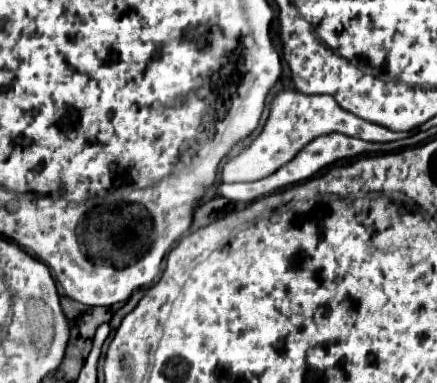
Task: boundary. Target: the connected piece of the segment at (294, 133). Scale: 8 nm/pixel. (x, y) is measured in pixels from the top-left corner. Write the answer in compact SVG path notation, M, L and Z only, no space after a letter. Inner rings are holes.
M282 90L278 92L272 102L270 102L270 116L262 128L262 132L242 146L238 154L228 156L220 170L220 182L252 182L270 176L276 172L282 164L290 162L292 156L306 146L312 138L328 132L340 132L346 136L354 136L360 140L368 142L392 142L398 138L406 138L410 134L415 134L418 130L412 132L392 132L388 128L380 128L378 124L368 124L366 120L360 120L358 116L352 116L350 112L344 112L332 96L308 96L300 94L296 90Z

